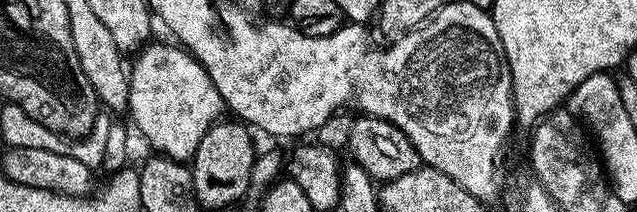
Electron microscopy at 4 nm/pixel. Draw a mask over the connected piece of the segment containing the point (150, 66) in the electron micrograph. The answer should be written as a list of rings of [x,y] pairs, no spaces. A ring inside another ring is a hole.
[[[148,42],[134,56],[135,64],[133,62],[130,64],[131,84],[127,107],[129,116],[131,115],[132,121],[135,122],[136,129],[147,138],[148,145],[155,147],[151,149],[179,162],[188,162],[195,155],[198,145],[201,145],[201,137],[209,133],[213,124],[220,122],[225,104],[209,73],[191,56],[190,51],[174,42],[171,42],[172,44],[155,42]]]

